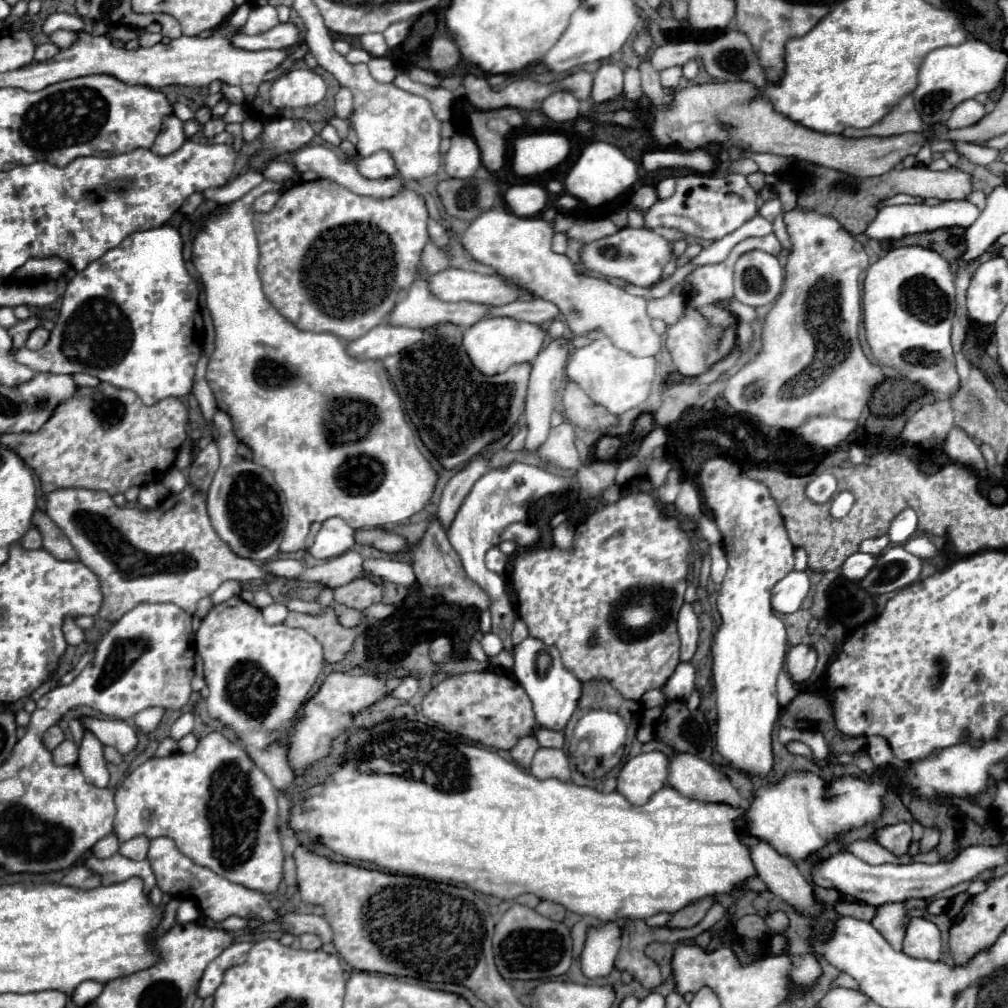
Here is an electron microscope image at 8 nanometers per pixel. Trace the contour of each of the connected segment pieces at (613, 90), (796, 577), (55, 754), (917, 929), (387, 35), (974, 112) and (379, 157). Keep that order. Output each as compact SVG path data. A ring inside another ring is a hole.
M604 63L594 73L592 99L596 103L612 101L622 95L622 85L624 85L624 71L616 63Z
M792 571L772 589L772 609L776 613L794 613L800 609L804 597L808 595L810 581L804 571Z
M62 741L52 751L52 761L56 765L74 765L78 761L78 747L74 741Z
M914 917L908 925L906 939L904 939L904 953L914 959L928 959L938 961L940 959L940 929L922 917Z
M398 21L398 23L392 23L386 31L384 31L384 39L388 43L388 47L398 47L406 35L410 33L410 21Z
M968 99L952 111L950 119L946 121L946 127L948 129L964 129L964 127L970 127L970 125L976 125L984 115L986 115L984 105L980 105L974 99Z
M378 151L370 157L360 159L358 171L368 179L386 179L386 177L398 175L396 163L392 163L392 155L388 155L386 151Z

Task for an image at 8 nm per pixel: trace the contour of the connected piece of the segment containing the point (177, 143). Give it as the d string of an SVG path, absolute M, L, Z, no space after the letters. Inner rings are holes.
M174 113L168 115L168 119L164 119L164 123L162 123L160 135L156 137L156 141L152 145L152 151L156 155L170 155L170 153L178 151L182 147L182 143L186 141L182 127L184 127L184 123Z

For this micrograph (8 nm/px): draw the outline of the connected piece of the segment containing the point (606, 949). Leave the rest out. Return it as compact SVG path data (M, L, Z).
M600 923L588 931L588 939L582 951L582 973L590 979L606 977L614 969L614 959L620 949L620 927L616 923Z

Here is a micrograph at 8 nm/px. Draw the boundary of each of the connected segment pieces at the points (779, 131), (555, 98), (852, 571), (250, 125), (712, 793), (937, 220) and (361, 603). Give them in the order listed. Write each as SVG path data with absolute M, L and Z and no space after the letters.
M706 83L706 85L692 85L686 89L678 89L672 95L672 101L666 107L656 107L652 105L648 111L642 113L650 113L650 125L652 125L652 135L656 139L656 143L660 145L680 145L688 151L692 149L700 149L708 143L712 143L712 127L714 127L714 143L720 145L734 145L740 147L744 151L754 151L754 153L774 153L774 155L782 155L782 157L796 157L800 161L808 161L814 165L822 165L822 167L830 167L836 171L842 171L846 175L852 177L874 177L874 175L882 175L890 169L894 169L906 155L916 155L920 151L920 147L926 141L926 131L922 133L906 133L906 135L896 135L896 137L864 137L864 139L846 139L844 135L826 135L826 133L818 133L788 119L786 115L774 111L772 103L762 97L756 89L754 83Z
M558 91L544 99L542 113L558 123L576 121L580 117L580 101L568 91Z
M854 553L844 561L842 575L846 579L860 581L860 579L864 579L864 575L868 575L868 571L872 569L872 563L876 563L874 555L870 555L870 553Z
M249 117L242 123L242 129L244 140L251 142L261 134L263 125L259 120Z
M676 755L670 761L668 771L668 783L690 799L702 803L724 803L736 809L750 807L750 799L742 799L722 771L696 755Z
M944 201L938 203L936 207L930 205L894 205L894 207L882 207L876 215L876 219L870 223L866 229L866 235L870 239L900 239L904 235L914 235L914 233L924 233L924 231L936 231L940 227L970 227L976 217L980 215L980 209L972 205L970 201Z
M354 579L352 583L334 589L334 599L342 605L364 609L372 603L382 601L382 591L378 585L374 585L368 579Z

